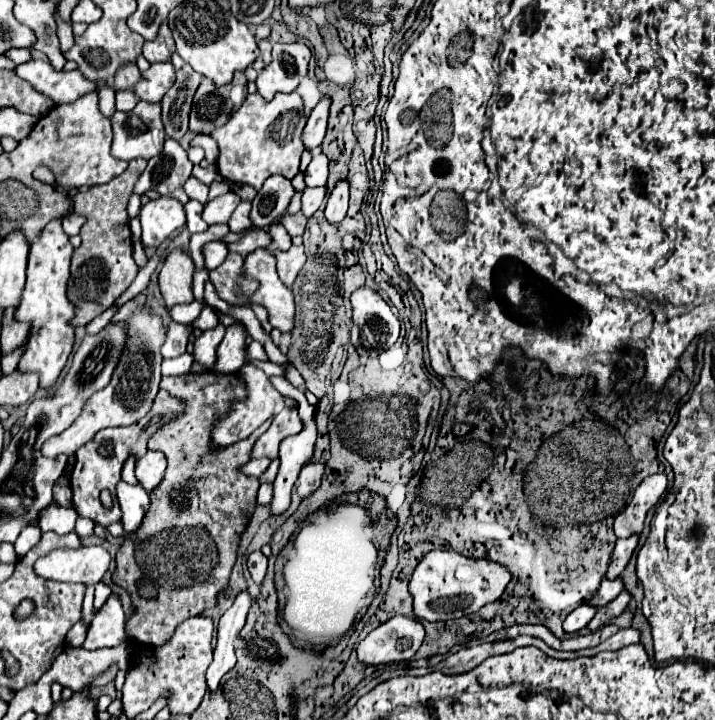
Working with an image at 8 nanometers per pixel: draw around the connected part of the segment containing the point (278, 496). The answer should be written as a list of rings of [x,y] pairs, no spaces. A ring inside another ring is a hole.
[[[272,376],[270,377],[270,382],[284,397],[289,396],[289,390],[292,390],[290,397],[298,403],[298,415],[304,421],[304,429],[298,435],[294,435],[294,437],[286,437],[282,441],[282,445],[280,445],[280,471],[278,471],[276,479],[274,479],[274,495],[272,495],[272,501],[270,501],[270,513],[272,515],[282,515],[290,507],[290,499],[292,499],[290,493],[292,493],[292,487],[294,487],[294,483],[298,479],[300,469],[312,459],[312,451],[314,451],[314,443],[316,443],[316,423],[314,423],[314,407],[308,405],[308,401],[306,401],[302,391],[298,391],[284,376]]]

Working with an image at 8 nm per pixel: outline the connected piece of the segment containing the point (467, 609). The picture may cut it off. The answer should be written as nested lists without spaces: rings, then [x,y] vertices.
[[[454,549],[430,551],[416,567],[410,579],[414,597],[414,615],[420,621],[448,621],[476,613],[480,607],[494,603],[510,583],[510,571],[490,559],[464,557]]]

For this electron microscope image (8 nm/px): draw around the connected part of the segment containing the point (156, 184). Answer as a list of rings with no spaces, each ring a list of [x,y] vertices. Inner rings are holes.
[[[166,139],[160,155],[148,161],[146,171],[146,189],[156,189],[160,195],[178,199],[182,205],[188,201],[184,193],[184,181],[192,175],[192,163],[180,143]],[[160,163],[160,165],[152,165]]]

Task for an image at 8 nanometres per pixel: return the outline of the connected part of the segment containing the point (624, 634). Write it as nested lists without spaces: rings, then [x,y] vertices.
[[[620,629],[616,635],[612,635],[610,639],[606,639],[602,645],[594,647],[594,649],[584,649],[584,655],[586,657],[592,657],[600,651],[616,651],[616,649],[622,649],[626,645],[632,645],[632,643],[638,643],[640,641],[640,631],[636,629]]]

